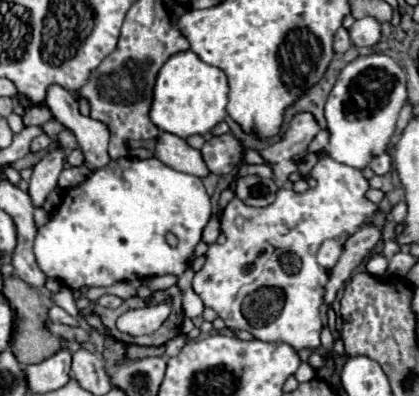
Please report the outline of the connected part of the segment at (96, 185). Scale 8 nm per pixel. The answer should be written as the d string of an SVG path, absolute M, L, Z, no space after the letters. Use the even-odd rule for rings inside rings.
M120 158L110 160L104 168L94 170L82 184L68 188L58 210L50 220L38 228L34 240L34 256L40 270L52 278L60 280L72 290L94 288L94 286L114 286L118 282L154 278L154 276L182 276L194 256L194 248L202 240L202 230L212 218L210 196L200 178L192 174L178 172L158 158L134 160ZM166 232L176 234L178 246L166 244Z

